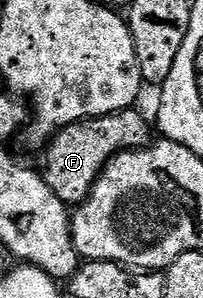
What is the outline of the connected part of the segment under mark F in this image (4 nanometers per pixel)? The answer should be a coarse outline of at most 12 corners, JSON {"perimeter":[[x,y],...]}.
{"perimeter":[[136,109],[74,123],[42,176],[79,205],[115,155],[148,142]]}

